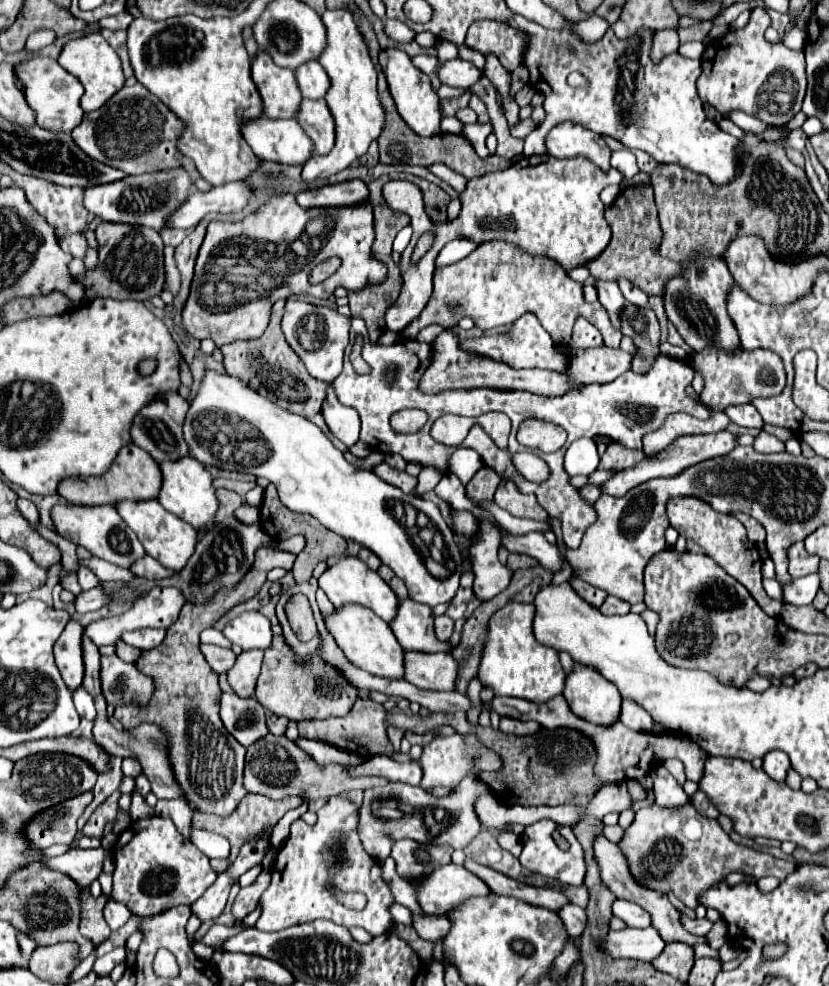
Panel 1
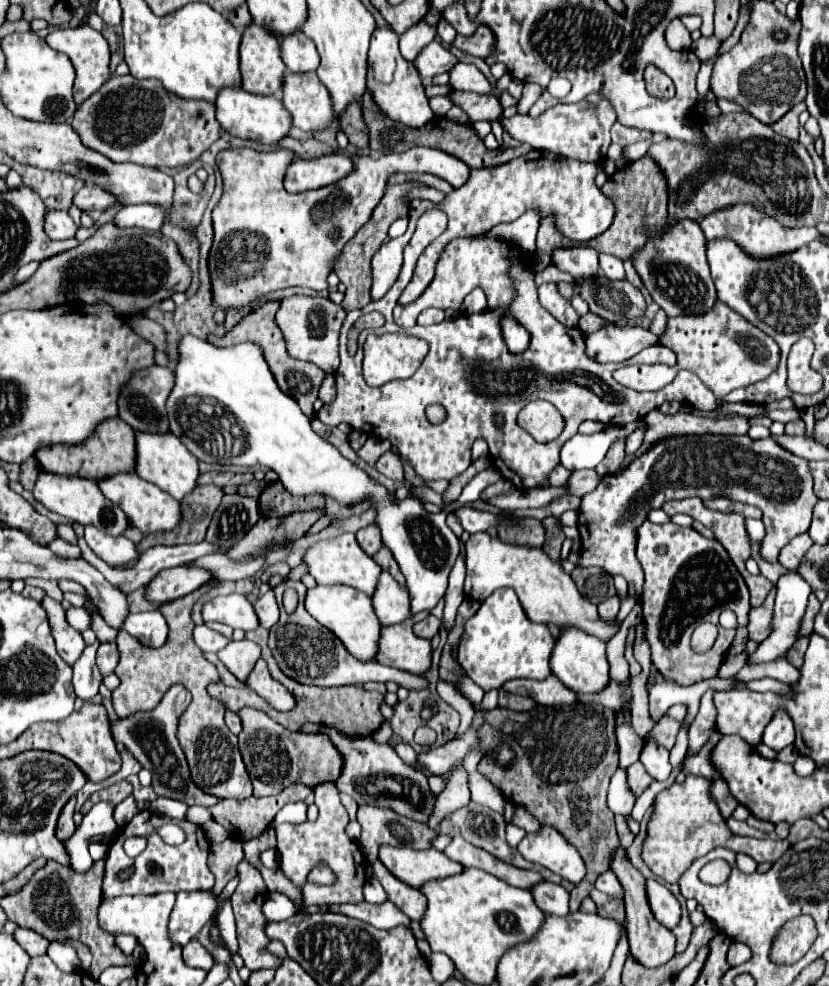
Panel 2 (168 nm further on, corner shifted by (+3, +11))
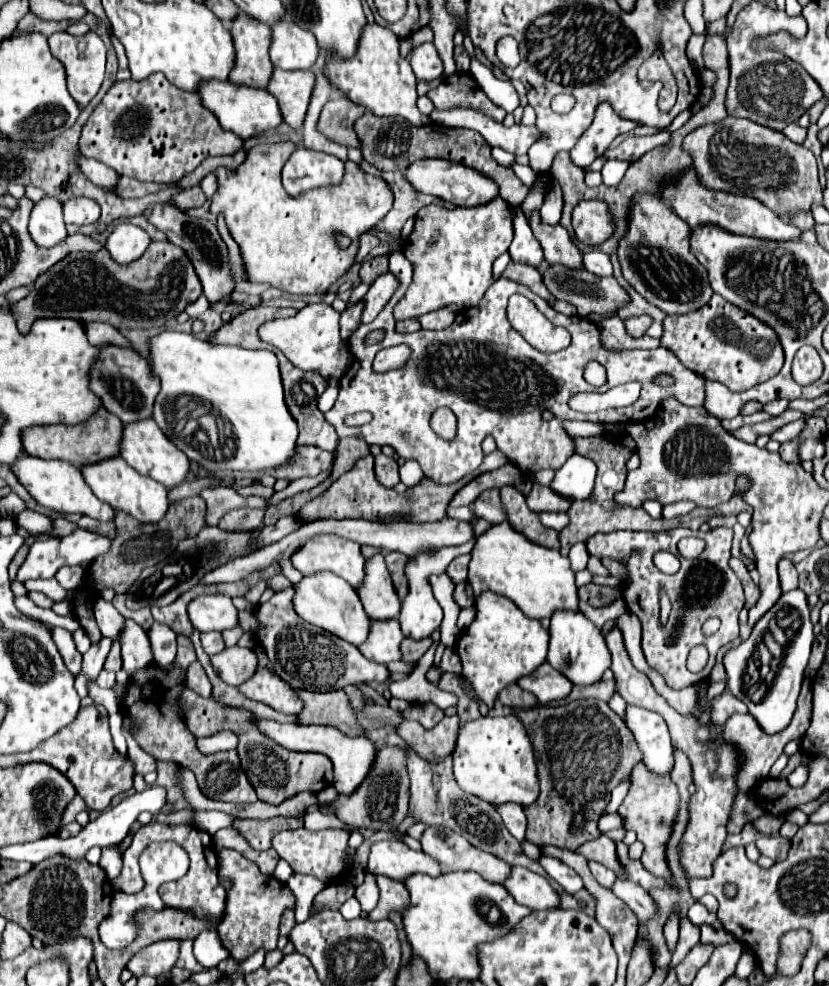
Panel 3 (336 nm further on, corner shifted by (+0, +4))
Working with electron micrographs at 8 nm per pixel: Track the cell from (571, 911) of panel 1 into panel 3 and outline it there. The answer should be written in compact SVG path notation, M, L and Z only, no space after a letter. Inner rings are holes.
M512 867L504 887L520 905L526 905L532 911L560 909L560 895L550 881L524 867Z

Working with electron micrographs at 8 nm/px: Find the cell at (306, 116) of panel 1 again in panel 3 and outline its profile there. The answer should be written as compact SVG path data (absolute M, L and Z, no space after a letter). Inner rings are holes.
M274 69L268 91L278 99L282 117L292 129L302 129L304 125L314 83L316 83L316 77L310 69L306 71Z

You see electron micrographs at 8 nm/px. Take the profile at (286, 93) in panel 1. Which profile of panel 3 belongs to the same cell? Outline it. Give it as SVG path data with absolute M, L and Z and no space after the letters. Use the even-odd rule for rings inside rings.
M240 13L232 23L232 39L236 45L236 65L230 73L234 85L266 89L274 73L270 61L270 27L262 21Z

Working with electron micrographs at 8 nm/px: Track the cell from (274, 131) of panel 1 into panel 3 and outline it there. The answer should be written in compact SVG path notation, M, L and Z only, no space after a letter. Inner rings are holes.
M204 81L198 89L198 95L202 103L218 117L220 125L228 131L234 131L240 139L250 139L258 133L266 133L270 129L276 129L282 123L282 113L278 109L278 101L274 95L262 89L250 89L232 85L230 81Z

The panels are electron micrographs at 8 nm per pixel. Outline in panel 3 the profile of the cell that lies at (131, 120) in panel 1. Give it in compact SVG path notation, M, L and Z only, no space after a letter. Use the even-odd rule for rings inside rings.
M154 73L144 81L134 81L134 79L116 81L108 89L100 105L92 111L86 125L82 127L78 145L86 157L94 157L102 161L104 165L112 167L118 175L134 177L140 181L172 183L192 173L206 157L236 153L242 147L242 139L230 131L224 131L218 119L214 117L214 113L210 113L210 109L202 105L196 93L182 91L170 85L170 81L162 73Z

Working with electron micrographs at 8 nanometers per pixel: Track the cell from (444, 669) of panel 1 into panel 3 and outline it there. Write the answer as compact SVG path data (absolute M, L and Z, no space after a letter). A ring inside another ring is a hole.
M398 619L388 621L372 621L370 625L370 637L360 647L366 659L388 665L390 661L402 661L400 643L404 639L404 633L400 629Z

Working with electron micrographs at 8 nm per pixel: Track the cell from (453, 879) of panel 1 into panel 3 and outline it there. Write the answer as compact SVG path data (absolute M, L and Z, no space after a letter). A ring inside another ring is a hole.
M388 839L374 843L370 849L368 869L376 875L386 875L390 879L406 881L410 873L426 873L426 875L442 875L442 867L430 855L422 851L412 851L408 845Z

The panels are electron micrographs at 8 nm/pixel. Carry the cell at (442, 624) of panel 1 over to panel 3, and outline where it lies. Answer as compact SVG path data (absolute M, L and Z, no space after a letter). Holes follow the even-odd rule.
M426 637L424 641L414 641L414 639L404 639L402 641L402 661L408 661L408 663L416 663L424 651L432 645L432 637Z

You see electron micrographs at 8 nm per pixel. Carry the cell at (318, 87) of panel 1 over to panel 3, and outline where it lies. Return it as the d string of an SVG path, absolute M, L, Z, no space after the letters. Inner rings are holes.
M278 21L272 25L270 59L278 69L310 69L318 59L316 37L294 21Z

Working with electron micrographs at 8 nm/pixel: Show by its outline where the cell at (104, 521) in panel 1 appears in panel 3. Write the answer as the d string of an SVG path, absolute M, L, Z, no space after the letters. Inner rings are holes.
M22 455L18 459L18 463L12 467L12 471L20 479L20 483L26 487L26 491L38 501L38 505L54 509L58 513L78 513L78 515L88 515L102 523L114 523L114 517L116 517L114 509L92 493L92 489L84 481L80 469L74 467L72 463L44 461L44 459L32 457L32 455Z

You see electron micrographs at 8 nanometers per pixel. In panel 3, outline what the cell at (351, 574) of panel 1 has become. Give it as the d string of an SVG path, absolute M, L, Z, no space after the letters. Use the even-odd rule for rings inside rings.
M334 535L314 537L314 541L298 549L290 561L302 575L330 571L346 579L354 589L362 585L366 565L358 543L342 541L342 537Z

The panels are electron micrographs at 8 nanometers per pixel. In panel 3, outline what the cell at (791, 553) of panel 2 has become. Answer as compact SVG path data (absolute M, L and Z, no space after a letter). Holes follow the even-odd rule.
M780 559L778 575L780 575L782 591L792 591L798 587L798 573L796 573L796 567L790 559Z

